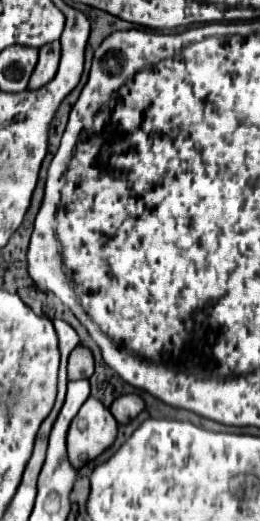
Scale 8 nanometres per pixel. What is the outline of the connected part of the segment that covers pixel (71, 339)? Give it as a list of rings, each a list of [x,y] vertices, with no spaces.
[[[55,319],[53,321],[55,325],[55,331],[59,335],[59,349],[61,349],[61,367],[59,367],[59,393],[57,397],[65,397],[65,385],[67,385],[67,357],[71,353],[71,349],[75,349],[79,345],[79,337],[75,333],[75,329],[61,321],[61,319]]]

